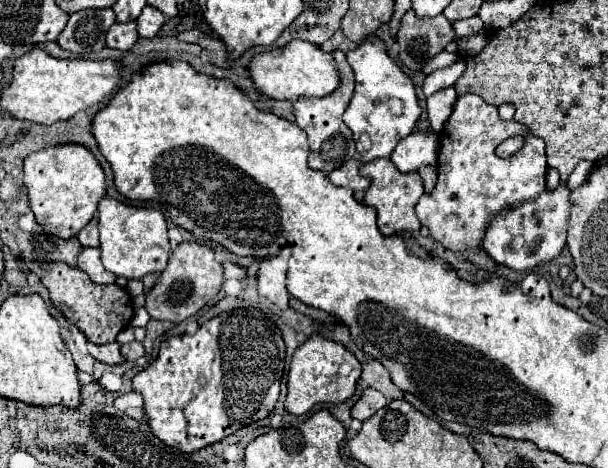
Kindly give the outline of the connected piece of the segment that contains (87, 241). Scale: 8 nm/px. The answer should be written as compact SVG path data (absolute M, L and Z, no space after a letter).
M96 217L78 233L78 239L84 247L98 247L100 245L100 241L98 241L98 219Z

